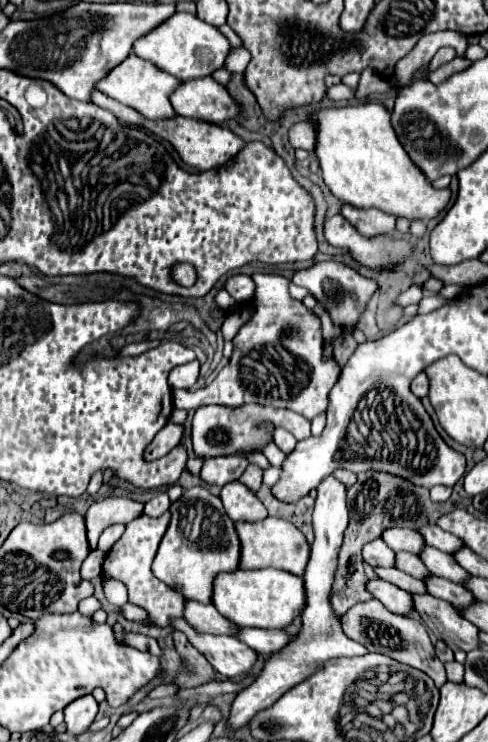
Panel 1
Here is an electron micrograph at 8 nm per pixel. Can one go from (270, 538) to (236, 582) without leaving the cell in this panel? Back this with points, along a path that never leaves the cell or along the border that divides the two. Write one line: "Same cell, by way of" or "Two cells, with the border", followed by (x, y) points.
Two cells, with the border (239, 569), (256, 570), (273, 567), (274, 569), (281, 569), (282, 571), (292, 573), (292, 575), (303, 577)

